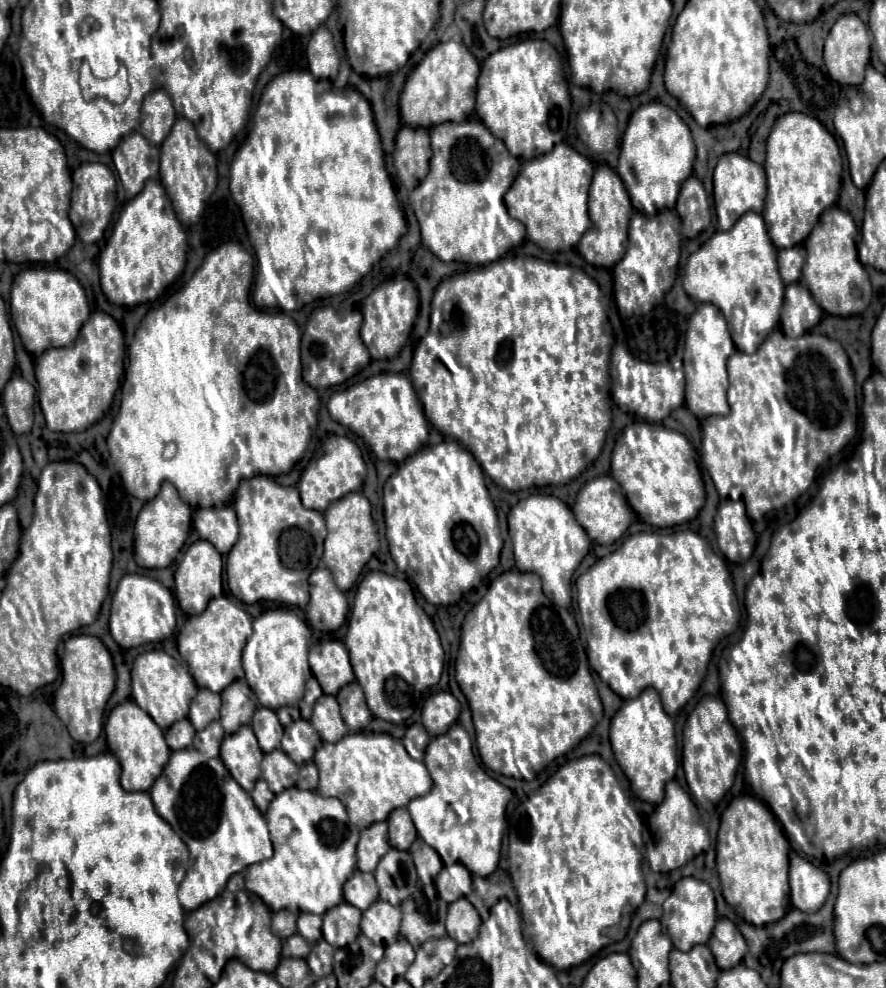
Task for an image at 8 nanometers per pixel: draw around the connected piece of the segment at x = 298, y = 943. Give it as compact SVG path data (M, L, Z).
M292 935L288 937L288 941L284 941L284 947L282 947L282 957L308 957L310 953L310 945L304 941L304 937L300 935Z

